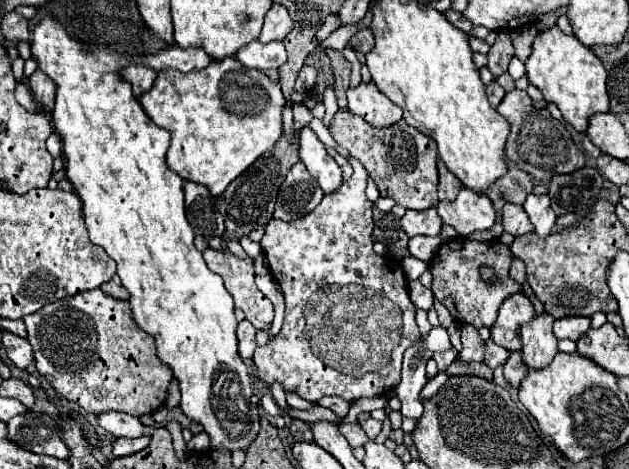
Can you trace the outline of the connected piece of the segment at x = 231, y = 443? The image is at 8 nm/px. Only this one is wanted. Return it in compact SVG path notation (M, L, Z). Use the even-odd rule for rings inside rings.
M46 16L34 26L32 58L38 68L56 82L52 124L54 132L62 140L66 178L72 182L74 192L82 200L90 240L102 246L116 260L122 286L130 292L134 320L142 326L142 330L156 338L158 358L174 370L174 378L180 382L182 412L204 426L210 434L212 448L246 450L260 430L260 414L258 406L250 402L250 376L238 354L238 322L234 318L232 296L224 288L222 278L206 266L202 252L194 246L194 232L184 212L184 180L166 164L170 132L150 120L142 104L134 98L132 84L120 74L130 64L142 64L156 72L166 68L176 68L180 72L190 72L192 68L202 70L212 58L204 50L182 50L180 46L168 46L156 54L118 54L108 46L86 46L70 36L54 16Z

